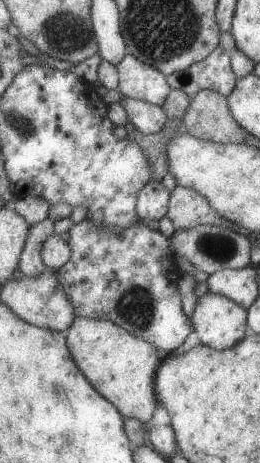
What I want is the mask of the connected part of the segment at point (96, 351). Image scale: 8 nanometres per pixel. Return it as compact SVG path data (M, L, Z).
M75 317L66 332L66 341L79 370L87 377L95 390L114 404L125 419L137 419L148 425L157 406L155 373L163 361L157 355L158 349L114 322L87 317Z

